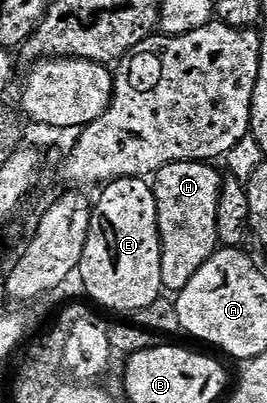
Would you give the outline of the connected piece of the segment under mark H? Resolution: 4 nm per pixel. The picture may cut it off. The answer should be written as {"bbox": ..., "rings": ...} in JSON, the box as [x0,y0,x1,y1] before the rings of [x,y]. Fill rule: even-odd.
{"bbox":[152,161,223,292],"rings":[[[208,161],[172,162],[152,179],[161,234],[162,284],[166,291],[179,292],[191,284],[191,276],[217,253],[216,212],[219,208],[223,174]]]}

